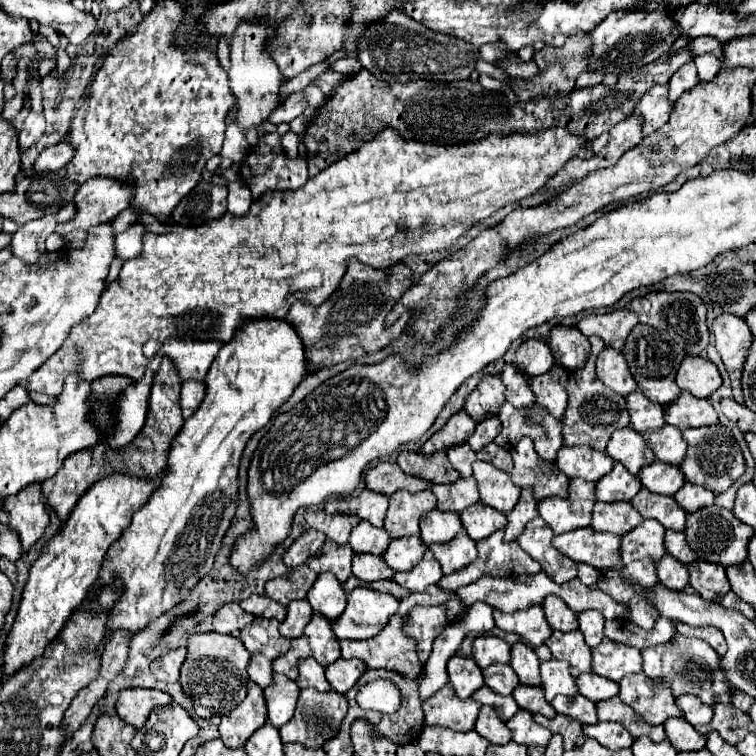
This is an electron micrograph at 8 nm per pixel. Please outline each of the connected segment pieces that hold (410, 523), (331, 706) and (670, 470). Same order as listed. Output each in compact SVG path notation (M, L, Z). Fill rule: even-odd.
M427 489L421 493L397 491L389 497L389 509L385 515L385 531L389 537L405 537L419 533L419 519L425 511L435 509L437 499Z
M301 689L293 719L279 729L281 739L283 739L283 743L299 743L305 747L323 747L325 741L333 739L339 733L339 727L341 727L345 715L347 715L347 697L345 695L341 695L337 691L319 693L315 689Z
M653 461L651 465L643 467L639 471L639 479L645 489L667 497L673 497L685 483L685 477L679 467L673 467L661 461Z

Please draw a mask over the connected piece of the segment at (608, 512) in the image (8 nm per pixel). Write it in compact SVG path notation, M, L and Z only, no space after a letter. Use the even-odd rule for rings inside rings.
M595 503L591 527L601 533L623 535L637 527L643 517L631 507L631 503Z

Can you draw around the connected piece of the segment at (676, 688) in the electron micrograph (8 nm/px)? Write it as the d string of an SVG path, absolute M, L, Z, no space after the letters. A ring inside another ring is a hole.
M675 635L673 641L665 645L647 647L643 653L643 673L653 677L653 681L665 681L673 691L673 697L679 695L695 695L707 705L715 703L731 703L735 689L725 681L725 671L721 669L721 655L715 653L711 645L705 645L701 639Z

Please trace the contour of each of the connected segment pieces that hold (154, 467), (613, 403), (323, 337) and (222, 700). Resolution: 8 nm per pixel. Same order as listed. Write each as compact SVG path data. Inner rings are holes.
M163 357L163 363L157 371L157 377L155 377L155 383L151 389L149 411L147 411L147 421L143 425L143 431L137 433L137 437L121 449L113 449L107 441L101 441L93 449L83 449L83 451L69 455L63 461L63 467L55 473L55 477L45 479L41 483L45 501L57 511L59 519L65 521L69 517L69 513L73 511L75 503L79 501L79 497L93 485L93 481L97 481L101 477L107 477L115 471L135 475L135 477L157 477L165 469L167 457L169 457L169 445L183 427L183 415L181 415L181 407L179 407L181 383L183 381L181 381L173 361L169 361L169 357Z
M589 337L591 341L591 353L587 359L587 365L583 369L577 369L571 373L567 381L567 395L569 395L569 407L563 417L563 439L565 445L589 445L597 451L605 451L613 431L629 427L629 413L625 405L625 397L617 395L609 387L605 387L597 375L595 375L595 359L605 347L605 343L599 337Z
M351 259L347 265L347 273L341 281L341 287L323 305L315 307L315 305L305 305L305 301L297 301L297 305L291 307L285 319L293 323L293 327L303 339L309 371L331 367L347 359L359 359L361 355L379 351L391 341L395 341L403 333L409 315L405 313L391 327L385 327L385 317L397 303L397 299L411 285L413 285L411 269L403 263L397 263L389 269L375 273L371 265Z
M197 633L189 637L187 645L187 659L181 665L181 687L185 695L193 701L193 711L201 719L209 719L213 715L229 715L247 693L247 663L249 651L245 649L243 641L233 635L219 635L211 633Z

